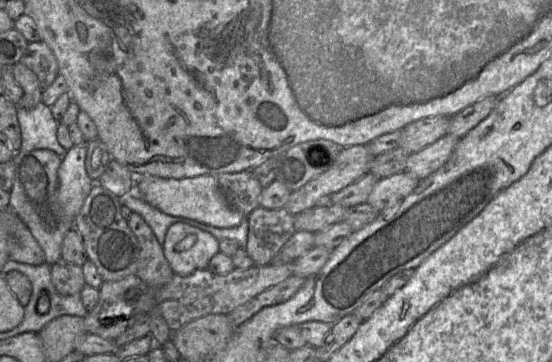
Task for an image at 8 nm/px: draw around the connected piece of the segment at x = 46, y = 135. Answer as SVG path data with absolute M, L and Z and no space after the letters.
M42 101L31 109L17 107L17 118L21 131L20 151L47 149L61 159L65 156L67 151L57 140L58 122L50 107Z

